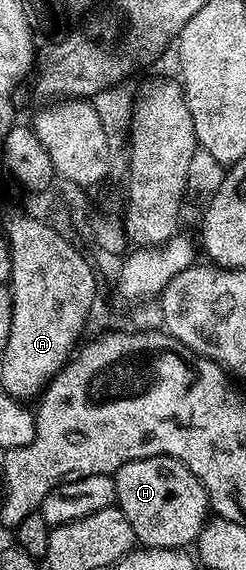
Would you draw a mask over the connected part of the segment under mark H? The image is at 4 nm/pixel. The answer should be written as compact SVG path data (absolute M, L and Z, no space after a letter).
M149 457L124 463L113 474L117 508L132 523L135 538L147 549L185 550L197 542L208 520L206 488L176 459Z

